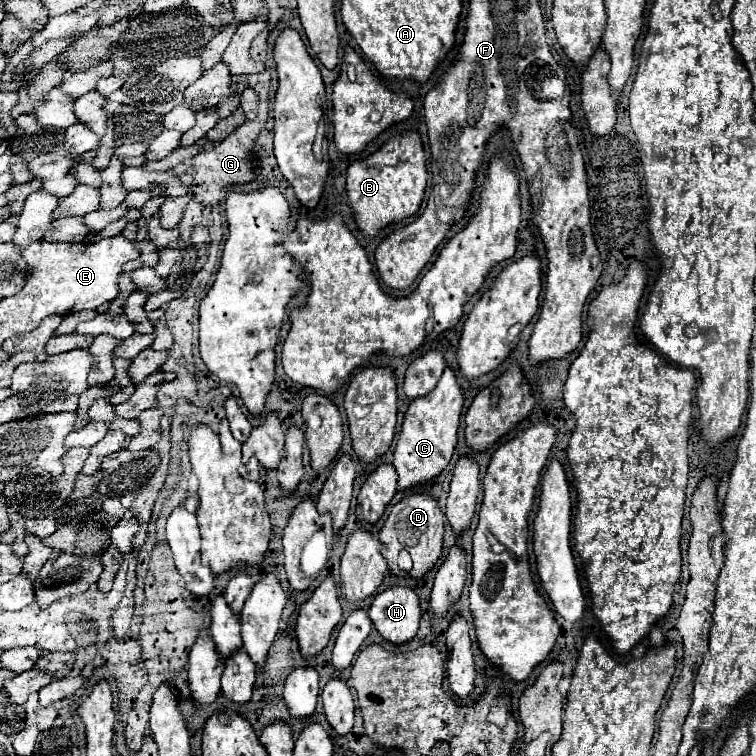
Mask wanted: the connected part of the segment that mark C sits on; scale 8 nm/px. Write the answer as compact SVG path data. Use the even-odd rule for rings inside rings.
M446 367L434 391L410 403L404 423L402 423L400 439L394 449L394 463L392 463L398 473L398 491L406 491L414 485L424 485L446 469L446 465L452 459L456 441L458 441L462 405L464 405L462 391L450 367Z

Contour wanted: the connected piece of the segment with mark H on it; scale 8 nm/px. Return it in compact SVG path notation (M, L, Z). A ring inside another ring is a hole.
M390 587L374 597L368 611L374 629L390 643L402 645L416 637L420 623L420 601L410 587Z

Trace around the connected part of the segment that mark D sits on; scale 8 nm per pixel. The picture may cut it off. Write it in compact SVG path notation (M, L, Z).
M426 493L410 495L404 501L400 501L398 505L392 507L392 511L390 511L390 515L384 523L384 529L378 533L378 539L382 543L380 553L388 561L390 573L398 575L398 567L396 567L398 553L406 547L406 541L414 541L412 543L414 547L408 547L408 553L414 561L410 577L412 579L422 579L436 565L436 561L442 555L442 535L444 535L444 515L442 515L438 503L436 503L436 499L432 495L426 495Z

